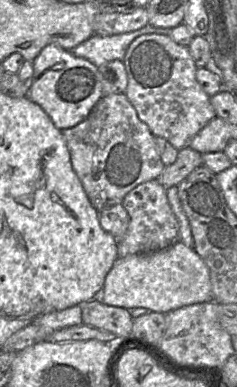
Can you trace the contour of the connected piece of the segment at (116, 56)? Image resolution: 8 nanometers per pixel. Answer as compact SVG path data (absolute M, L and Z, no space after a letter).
M147 24L129 33L111 36L94 34L88 40L71 50L71 52L75 56L84 58L99 68L113 60L123 61L129 45L137 37L144 34L170 35L171 30L171 28L155 27Z

